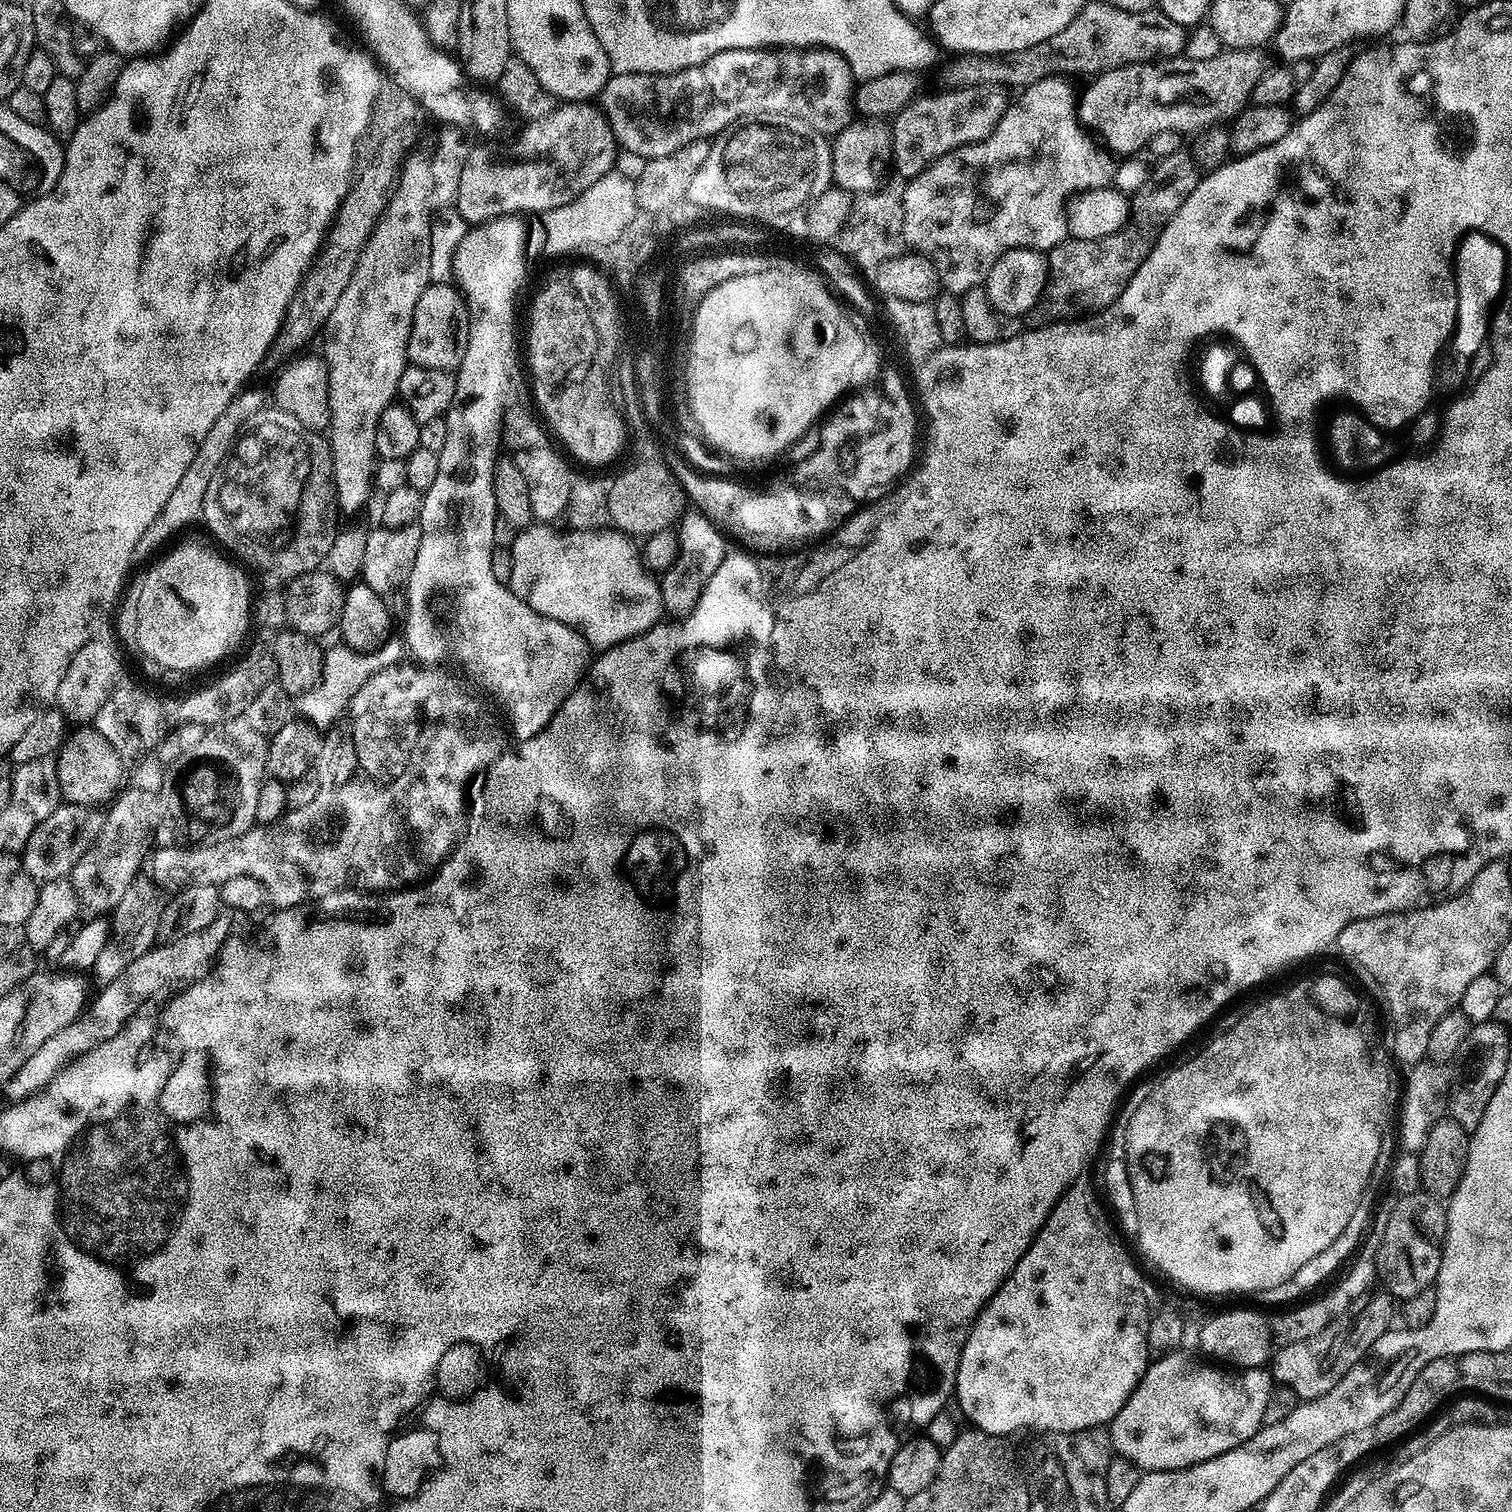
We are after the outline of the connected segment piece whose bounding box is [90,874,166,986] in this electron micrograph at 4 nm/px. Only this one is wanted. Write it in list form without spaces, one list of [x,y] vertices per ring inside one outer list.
[[[141,874],[126,890],[126,895],[118,906],[110,913],[110,927],[108,941],[102,946],[102,954],[98,954],[98,962],[90,969],[91,975],[96,975],[97,985],[103,986],[114,982],[134,958],[142,958],[157,943],[160,934],[160,919],[166,903],[166,896],[156,881]]]

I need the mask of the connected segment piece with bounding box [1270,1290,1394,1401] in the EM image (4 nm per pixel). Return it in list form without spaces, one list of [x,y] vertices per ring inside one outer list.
[[[1387,1290],[1372,1292],[1369,1296],[1353,1295],[1348,1301],[1348,1309],[1339,1316],[1326,1330],[1314,1334],[1314,1338],[1306,1338],[1306,1342],[1294,1342],[1285,1344],[1275,1349],[1270,1361],[1270,1371],[1273,1381],[1277,1385],[1294,1390],[1294,1394],[1301,1400],[1313,1400],[1330,1386],[1334,1386],[1357,1362],[1364,1357],[1393,1327],[1392,1304],[1394,1297]]]

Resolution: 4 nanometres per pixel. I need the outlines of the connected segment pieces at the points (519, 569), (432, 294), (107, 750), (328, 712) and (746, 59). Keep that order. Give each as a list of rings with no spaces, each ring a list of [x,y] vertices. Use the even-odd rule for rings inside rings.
[[[536,522],[531,526],[517,531],[516,541],[512,543],[510,549],[512,553],[512,569],[510,570],[510,582],[508,587],[512,589],[512,593],[518,598],[522,598],[522,602],[526,602],[526,606],[530,606],[530,610],[534,610],[538,614],[542,614],[546,618],[554,618],[563,624],[573,625],[577,632],[584,637],[584,643],[592,650],[603,650],[613,648],[627,640],[633,640],[635,636],[640,636],[644,632],[649,632],[653,626],[661,623],[662,617],[665,615],[664,603],[662,602],[662,594],[660,593],[660,585],[657,577],[649,572],[644,566],[642,552],[639,547],[634,545],[633,537],[624,535],[619,530],[563,530],[559,532],[556,526],[549,526],[544,522]]]
[[[429,284],[426,290],[422,290],[422,298],[418,298],[418,306],[414,306],[414,322],[408,339],[409,365],[417,364],[443,372],[460,367],[468,341],[468,305],[464,303],[459,287],[449,284]]]
[[[80,726],[75,731],[73,736],[71,733],[65,739],[56,756],[61,797],[70,804],[107,805],[115,800],[121,789],[125,787],[126,761],[123,756],[117,754],[114,746],[110,746],[110,742],[106,742],[106,738],[102,738],[102,734],[96,732],[95,727]]]
[[[389,638],[384,645],[374,652],[361,654],[347,646],[327,649],[324,652],[324,665],[320,671],[320,681],[305,696],[299,697],[298,712],[303,719],[315,724],[321,730],[327,730],[332,723],[339,721],[342,714],[347,713],[352,702],[352,695],[368,681],[369,676],[380,672],[383,668],[391,668],[393,664],[401,663],[405,655],[406,645],[403,639]]]
[[[735,48],[734,50],[722,50],[715,52],[706,62],[698,66],[690,66],[686,70],[678,70],[670,74],[655,76],[645,72],[618,72],[608,77],[606,86],[600,91],[598,97],[598,107],[608,119],[608,124],[612,127],[612,133],[616,139],[617,145],[624,148],[632,156],[641,156],[641,161],[647,162],[654,158],[666,158],[666,154],[674,154],[682,146],[686,146],[695,140],[715,137],[717,132],[730,126],[736,120],[746,116],[757,116],[758,114],[790,114],[790,118],[798,118],[806,122],[815,132],[821,132],[823,136],[832,138],[837,132],[841,132],[846,125],[852,123],[855,109],[855,89],[856,79],[850,70],[849,64],[844,56],[838,55],[837,52],[830,51],[829,48]]]

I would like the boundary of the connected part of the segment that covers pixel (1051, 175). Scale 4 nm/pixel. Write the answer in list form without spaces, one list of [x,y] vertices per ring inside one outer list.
[[[1063,75],[1047,76],[1023,89],[1004,117],[984,140],[947,152],[907,181],[902,188],[904,243],[925,256],[938,270],[941,289],[963,294],[985,283],[990,268],[1006,251],[1034,248],[1047,253],[1069,235],[1065,207],[1075,193],[1109,187],[1116,179],[1118,160],[1107,147],[1095,144],[1078,115],[1078,92]]]

